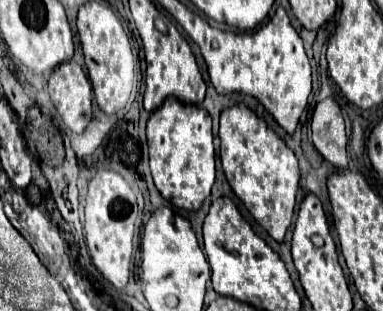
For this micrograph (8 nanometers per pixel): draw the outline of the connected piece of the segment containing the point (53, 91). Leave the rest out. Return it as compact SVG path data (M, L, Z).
M75 61L61 63L49 77L49 95L73 133L83 133L91 121L93 89Z

